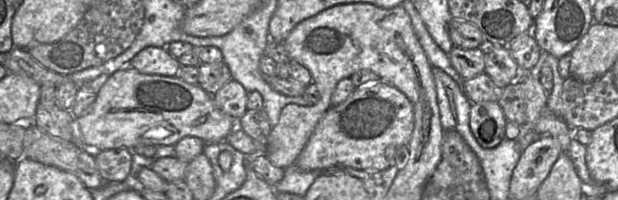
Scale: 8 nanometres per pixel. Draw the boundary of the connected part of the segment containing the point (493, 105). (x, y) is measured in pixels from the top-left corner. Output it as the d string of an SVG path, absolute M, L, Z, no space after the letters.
M498 101L472 103L470 128L480 146L496 147L504 138L507 119Z

